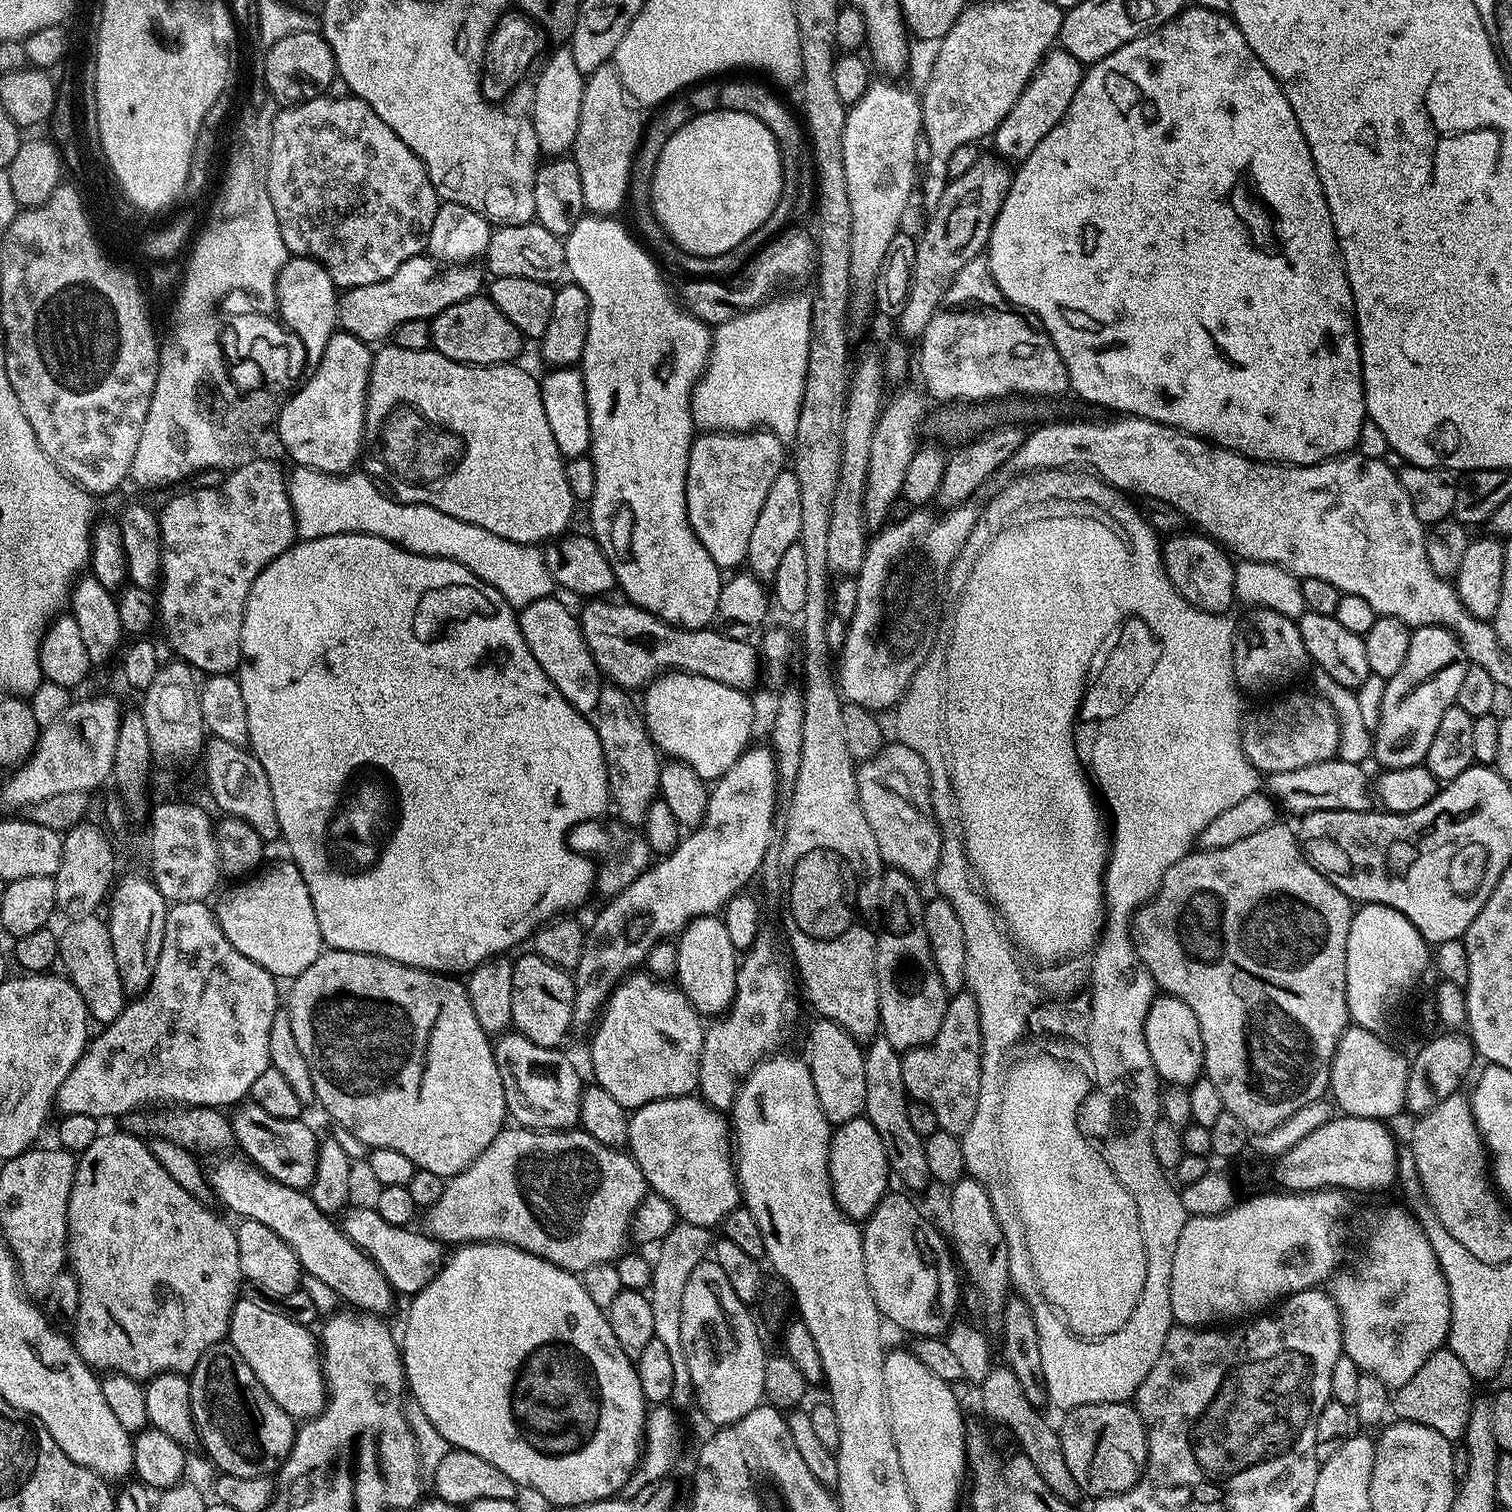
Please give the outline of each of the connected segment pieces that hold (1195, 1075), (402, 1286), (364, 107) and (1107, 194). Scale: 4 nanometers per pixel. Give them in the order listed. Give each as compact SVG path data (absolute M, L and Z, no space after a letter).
M1157 995L1146 1014L1144 1033L1146 1046L1150 1049L1150 1062L1154 1062L1156 1075L1165 1085L1190 1086L1201 1079L1204 1071L1202 1030L1198 1030L1198 1018L1194 1018L1194 1010L1190 1010L1186 1002L1177 996Z
M349 1207L343 1213L345 1216L344 1220L342 1219L342 1229L350 1238L350 1242L376 1263L378 1270L386 1278L389 1289L393 1293L415 1294L421 1292L440 1271L440 1266L446 1259L446 1252L443 1252L445 1249L442 1247L441 1241L431 1235L423 1236L422 1233L415 1232L415 1227L412 1226L388 1224L386 1218L382 1218L376 1213L375 1207L351 1208Z
M321 94L312 100L305 100L298 104L281 107L276 120L271 121L272 137L270 138L270 154L268 155L268 188L270 202L273 203L274 212L278 218L278 228L282 234L282 241L292 256L308 256L317 260L332 275L332 280L337 289L347 290L358 286L370 286L390 278L402 262L421 255L427 249L430 230L434 226L434 214L442 203L437 196L422 162L404 142L370 110L365 100L360 100L351 94L344 96L332 96L333 94Z
M1195 6L1185 7L1184 11L1179 12L1161 28L1126 42L1126 46L1114 50L1114 54L1091 65L1085 71L1084 81L1078 86L1074 102L1070 102L1063 120L1058 122L1058 126L1054 126L1054 130L1050 130L1050 134L1046 134L1046 138L1042 138L1042 142L1038 142L1038 146L1034 146L1034 150L1030 150L1025 160L1019 161L1017 168L1020 169L1015 169L1012 185L1002 202L1002 210L998 210L988 239L986 263L997 292L1009 304L1035 317L1039 327L1048 333L1066 366L1068 383L1073 393L1076 391L1088 404L1097 404L1100 408L1113 408L1116 411L1113 413L1116 414L1140 416L1143 420L1153 420L1165 424L1168 428L1177 428L1179 432L1189 432L1192 436L1198 436L1201 440L1207 440L1221 448L1240 452L1251 460L1267 460L1277 464L1320 464L1324 460L1351 453L1355 449L1352 447L1359 442L1360 431L1363 430L1364 424L1366 425L1364 375L1360 365L1360 333L1356 326L1356 307L1344 269L1344 259L1340 253L1340 243L1336 237L1326 194L1322 190L1322 182L1316 173L1314 158L1310 154L1310 146L1302 134L1302 126L1298 126L1298 118L1294 118L1294 110L1286 94L1280 89L1280 83L1272 77L1270 70L1266 70L1266 66L1257 58L1254 50L1250 50L1242 30L1231 15Z

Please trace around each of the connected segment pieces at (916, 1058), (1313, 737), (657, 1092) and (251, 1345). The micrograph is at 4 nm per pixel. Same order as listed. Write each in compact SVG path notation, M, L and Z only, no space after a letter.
M961 990L949 999L946 1018L942 1018L942 1026L938 1034L929 1044L920 1044L917 1048L909 1048L901 1055L902 1082L904 1091L912 1100L926 1102L934 1115L938 1117L940 1131L963 1137L974 1122L974 1112L978 1107L978 1094L982 1082L982 1034L980 1033L980 1010L978 1002L971 992Z
M1292 692L1243 721L1240 741L1246 758L1261 774L1302 770L1314 762L1331 760L1337 755L1340 740L1339 718L1330 702L1320 695L1308 692Z
M644 970L624 976L612 989L595 1021L596 1033L592 1036L595 1083L626 1110L655 1100L693 1095L700 1086L700 1055L706 1031L700 1020L701 1013L679 987Z
M237 1299L232 1308L232 1317L228 1322L227 1343L242 1354L242 1362L254 1370L254 1378L262 1382L266 1394L278 1402L280 1409L291 1416L293 1421L303 1422L313 1416L318 1415L326 1403L326 1389L324 1387L324 1375L322 1373L322 1356L318 1351L318 1340L313 1329L307 1324L290 1322L286 1314L282 1314L275 1307L267 1308L264 1304L259 1304L256 1300Z

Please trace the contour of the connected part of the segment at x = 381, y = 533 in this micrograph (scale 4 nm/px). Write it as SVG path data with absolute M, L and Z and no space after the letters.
M293 467L287 473L288 497L296 523L296 534L300 540L313 540L327 536L341 536L357 532L367 536L386 538L399 548L408 552L417 552L420 556L437 556L443 560L453 560L464 564L482 582L494 586L502 598L517 610L530 606L530 602L538 602L553 591L552 573L548 571L545 553L534 544L519 544L506 538L498 538L490 534L490 530L482 530L470 522L462 522L458 518L450 518L450 514L442 514L442 510L434 510L429 504L406 504L403 500L393 498L373 477L367 474L329 474L313 468Z

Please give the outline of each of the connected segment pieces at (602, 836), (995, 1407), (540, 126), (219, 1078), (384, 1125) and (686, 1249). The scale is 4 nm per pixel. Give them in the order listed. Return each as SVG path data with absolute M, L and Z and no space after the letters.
M603 819L583 820L580 824L573 826L568 831L568 847L581 856L591 858L598 865L596 873L595 887L604 898L611 898L620 892L634 878L638 878L653 863L653 853L649 851L649 846L644 838L643 831L629 826L623 822L616 824L603 824Z
M994 1366L990 1374L978 1386L980 1392L980 1404L988 1416L993 1416L1000 1424L1005 1424L1016 1435L1020 1443L1019 1451L1026 1458L1030 1458L1030 1466L1042 1474L1042 1482L1050 1486L1050 1490L1060 1499L1076 1502L1081 1499L1082 1493L1078 1482L1074 1482L1074 1474L1070 1474L1070 1466L1066 1466L1066 1454L1062 1454L1062 1442L1060 1433L1044 1421L1043 1411L1038 1410L1037 1405L1031 1404L1022 1394L1022 1386L1018 1386L1018 1378L1007 1366Z
M560 46L556 53L544 64L536 84L532 88L532 121L534 134L540 143L541 153L548 158L556 158L571 149L578 134L578 114L582 110L582 90L585 73L578 70L571 47Z
M195 900L172 904L166 914L166 930L162 938L162 954L158 954L158 966L154 966L154 974L150 978L150 986L135 997L131 1002L125 1003L122 1014L113 1024L107 1025L100 1033L89 1039L88 1047L84 1049L82 1058L66 1074L66 1082L56 1095L55 1107L64 1114L90 1114L97 1118L104 1116L124 1116L135 1108L144 1108L147 1104L184 1104L183 1106L199 1106L201 1108L223 1109L223 1104L235 1106L251 1093L254 1078L262 1074L270 1066L270 1025L274 1022L274 1014L278 1011L276 1004L276 985L278 980L263 969L256 961L252 961L230 944L222 926L216 921L213 909L205 902Z
M333 948L320 953L306 970L291 981L290 986L292 989L288 992L286 1011L290 1027L294 1030L294 1039L298 1041L298 1046L310 1065L310 1078L314 1078L315 1103L321 1104L358 1143L365 1144L365 1149L398 1150L398 1154L410 1158L416 1169L430 1170L430 1174L451 1178L471 1166L480 1157L482 1150L486 1150L486 1146L494 1142L496 1135L504 1131L509 1114L506 1090L502 1090L502 1074L498 1074L498 1062L494 1062L492 1053L494 1044L489 1032L482 1030L482 1025L474 1014L474 1006L470 1006L463 979L443 972L429 972L427 968L411 968L409 964L399 964L384 956Z
M678 1222L674 1228L661 1240L658 1245L660 1257L655 1258L652 1264L652 1280L650 1285L650 1299L652 1301L652 1313L654 1314L654 1338L666 1345L670 1350L671 1363L674 1366L674 1390L672 1400L689 1399L692 1383L690 1382L690 1370L686 1370L686 1358L682 1354L682 1294L686 1291L686 1278L694 1271L701 1260L705 1259L704 1252L713 1247L714 1236L709 1229L702 1226L694 1226Z

